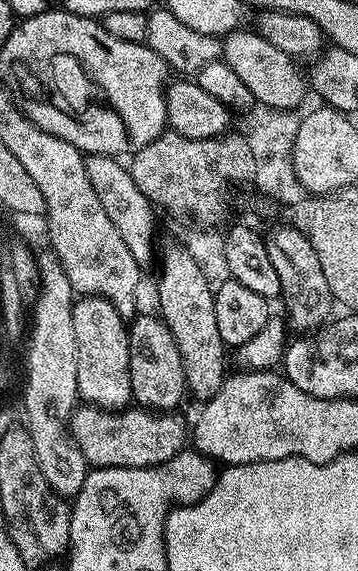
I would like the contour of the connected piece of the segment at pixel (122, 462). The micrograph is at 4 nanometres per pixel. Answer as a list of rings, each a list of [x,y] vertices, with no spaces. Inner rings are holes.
[[[89,403],[79,404],[70,416],[70,435],[80,447],[87,466],[136,467],[153,469],[181,453],[188,445],[188,425],[174,411],[155,411],[127,407],[117,411],[99,409]]]

